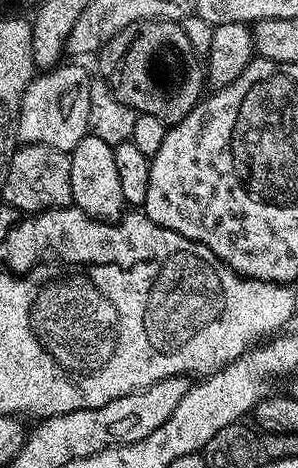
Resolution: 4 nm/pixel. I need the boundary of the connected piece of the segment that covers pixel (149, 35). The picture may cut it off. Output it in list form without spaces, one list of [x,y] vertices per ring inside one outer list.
[[[139,22],[111,39],[104,58],[109,69],[109,89],[138,114],[155,116],[172,124],[184,120],[202,101],[201,82],[203,86],[207,70],[178,23]]]

